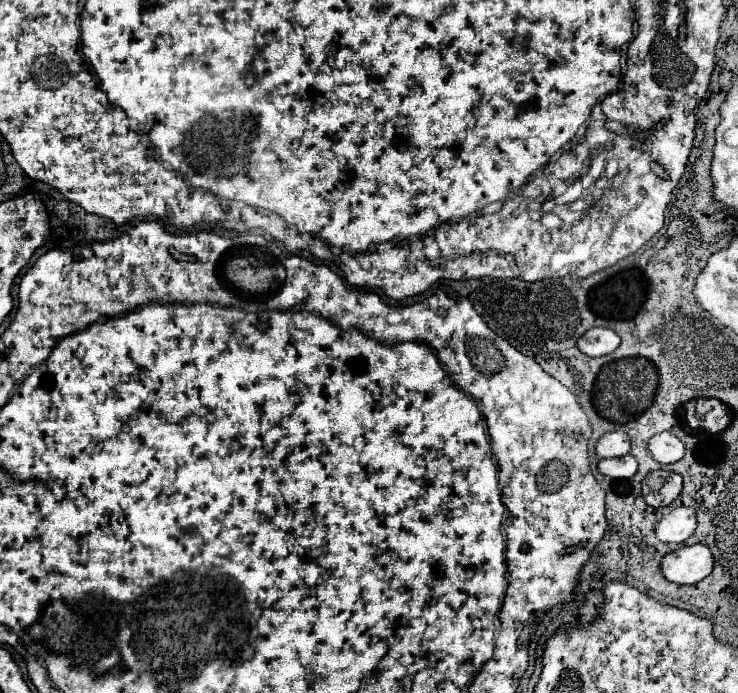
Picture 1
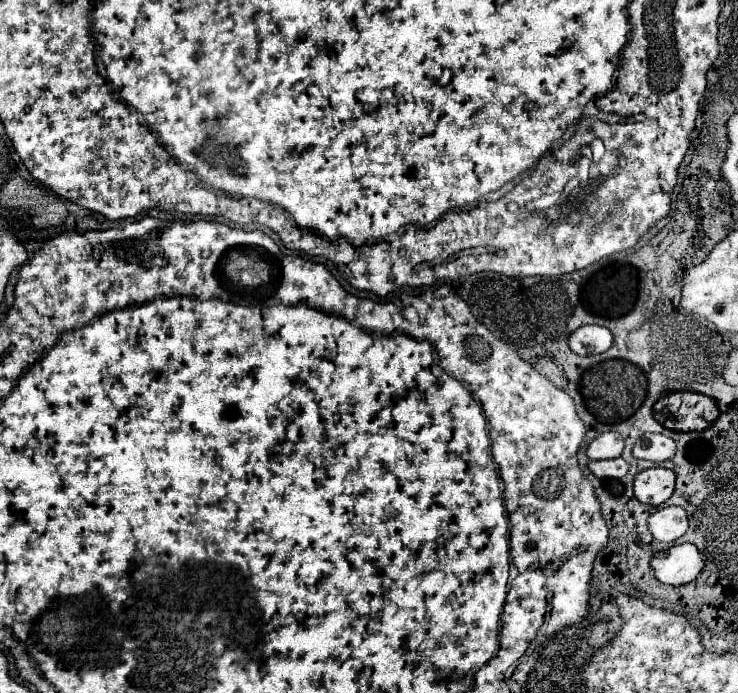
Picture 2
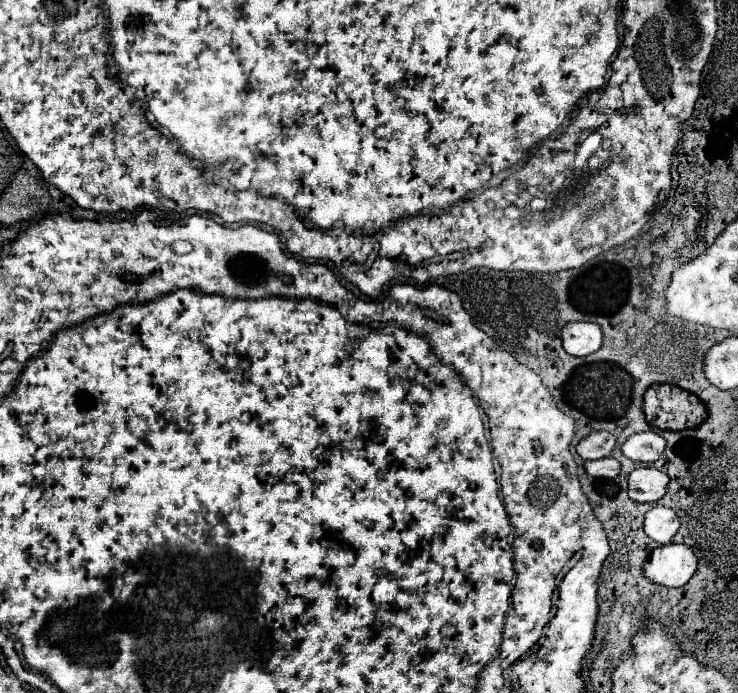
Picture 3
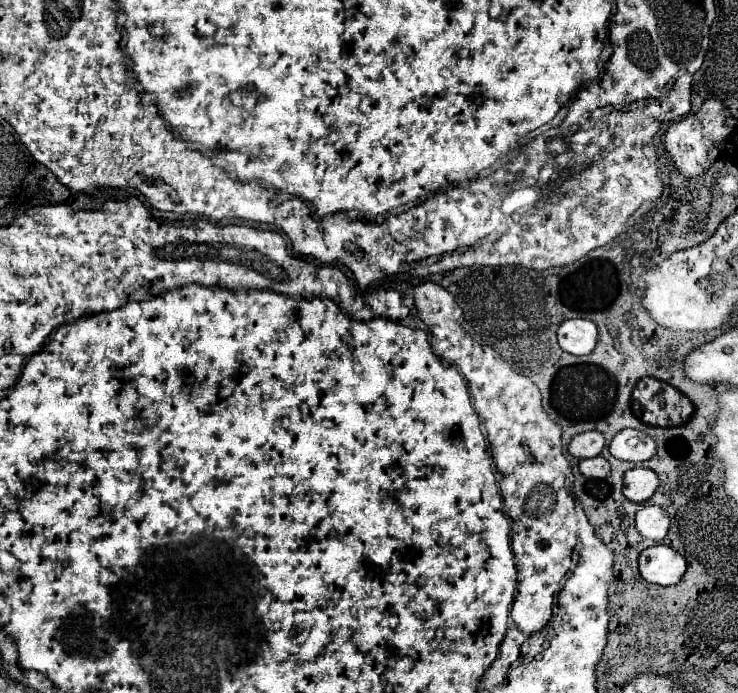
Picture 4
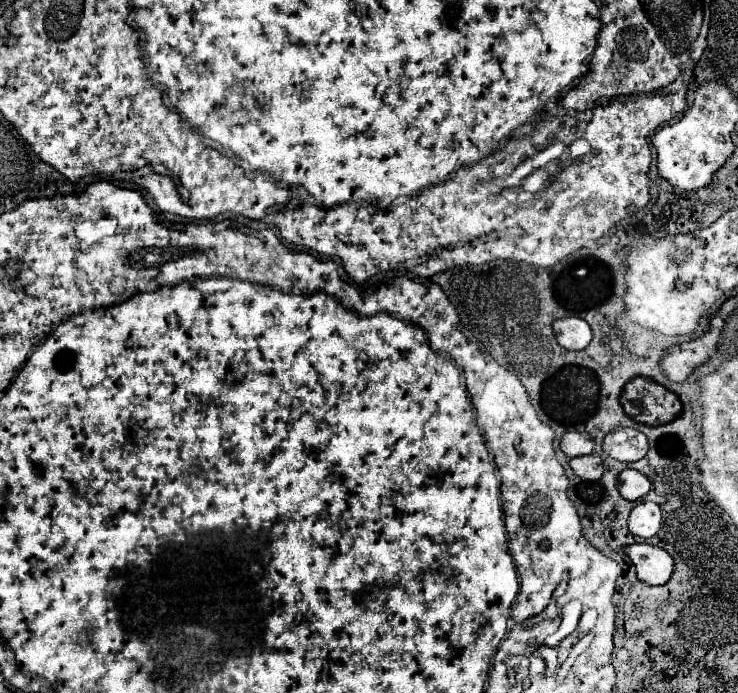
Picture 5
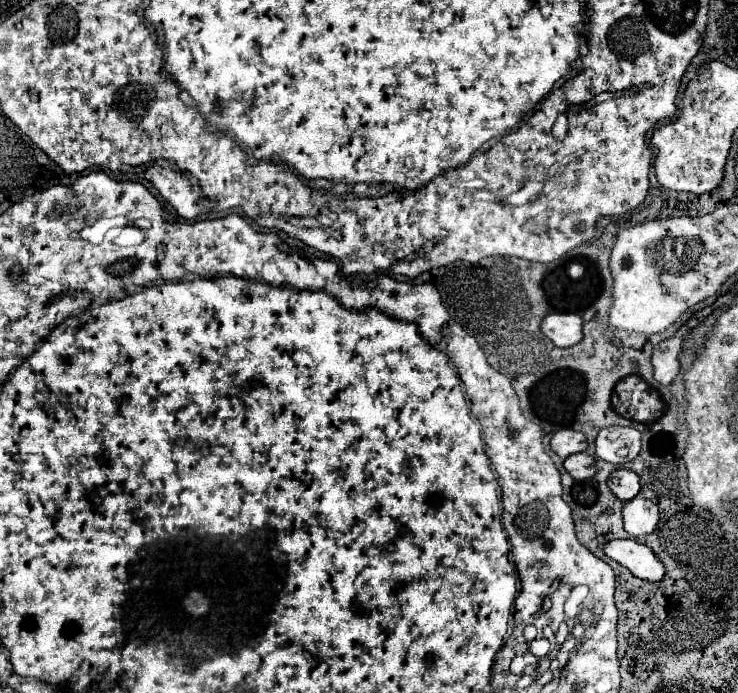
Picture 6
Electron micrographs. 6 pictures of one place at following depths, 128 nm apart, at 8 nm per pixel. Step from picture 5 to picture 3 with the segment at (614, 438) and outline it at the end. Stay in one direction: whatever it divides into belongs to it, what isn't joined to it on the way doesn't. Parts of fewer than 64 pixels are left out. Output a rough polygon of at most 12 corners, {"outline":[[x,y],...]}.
{"outline":[[650,432],[632,434],[622,452],[636,462],[660,460],[666,440]]}

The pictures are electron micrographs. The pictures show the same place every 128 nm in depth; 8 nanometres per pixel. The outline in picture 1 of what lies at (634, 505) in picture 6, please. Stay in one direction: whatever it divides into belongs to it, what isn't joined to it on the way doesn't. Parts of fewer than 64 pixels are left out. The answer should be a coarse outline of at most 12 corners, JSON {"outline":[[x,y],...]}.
{"outline":[[678,506],[656,524],[666,544],[684,544],[694,534],[692,508]]}

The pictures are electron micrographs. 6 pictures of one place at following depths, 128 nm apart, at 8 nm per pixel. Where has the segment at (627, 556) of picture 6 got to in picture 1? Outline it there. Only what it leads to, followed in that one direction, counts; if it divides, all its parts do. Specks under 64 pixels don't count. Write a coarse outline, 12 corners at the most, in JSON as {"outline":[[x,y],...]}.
{"outline":[[706,544],[682,546],[662,560],[674,584],[696,584],[712,574]]}

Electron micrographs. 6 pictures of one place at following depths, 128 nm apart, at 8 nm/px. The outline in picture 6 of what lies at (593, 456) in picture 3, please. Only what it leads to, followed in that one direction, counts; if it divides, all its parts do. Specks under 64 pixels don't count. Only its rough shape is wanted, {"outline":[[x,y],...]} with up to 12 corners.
{"outline":[[558,430],[550,442],[560,458],[584,452],[586,436]]}

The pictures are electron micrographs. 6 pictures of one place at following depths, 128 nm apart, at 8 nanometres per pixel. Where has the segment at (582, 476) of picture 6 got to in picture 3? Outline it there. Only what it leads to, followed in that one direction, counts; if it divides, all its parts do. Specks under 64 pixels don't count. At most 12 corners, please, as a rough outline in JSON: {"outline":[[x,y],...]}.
{"outline":[[612,456],[586,462],[594,478],[616,478],[620,462]]}

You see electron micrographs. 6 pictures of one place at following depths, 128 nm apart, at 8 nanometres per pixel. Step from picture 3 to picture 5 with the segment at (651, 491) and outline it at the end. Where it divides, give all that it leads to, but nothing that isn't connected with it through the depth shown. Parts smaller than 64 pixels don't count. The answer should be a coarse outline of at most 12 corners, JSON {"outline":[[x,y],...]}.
{"outline":[[626,468],[618,476],[618,490],[630,502],[650,492],[648,476]]}

